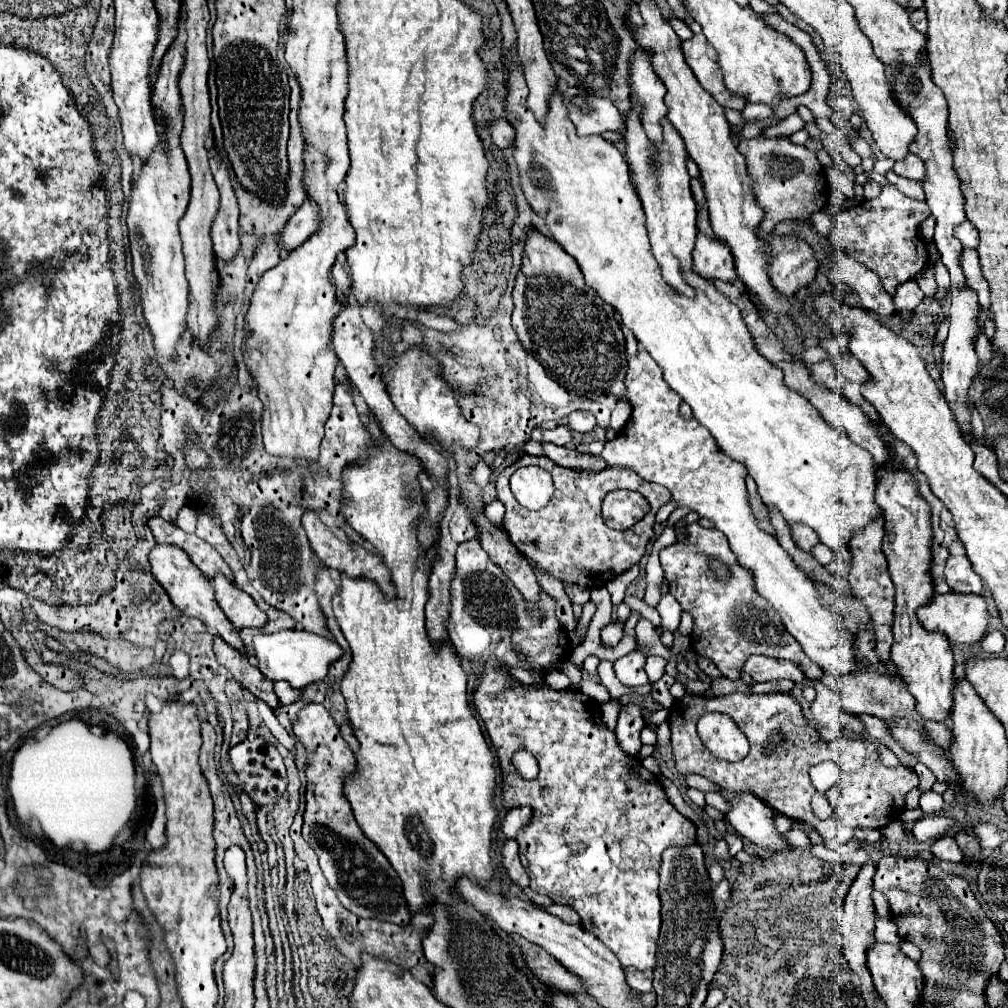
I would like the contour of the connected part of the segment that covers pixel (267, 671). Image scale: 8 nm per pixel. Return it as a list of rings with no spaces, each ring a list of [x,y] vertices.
[[[281,630],[275,634],[257,634],[253,638],[253,648],[257,656],[257,668],[269,680],[285,680],[291,688],[303,688],[311,682],[325,678],[331,662],[341,658],[343,650],[329,638],[309,634],[305,630]]]

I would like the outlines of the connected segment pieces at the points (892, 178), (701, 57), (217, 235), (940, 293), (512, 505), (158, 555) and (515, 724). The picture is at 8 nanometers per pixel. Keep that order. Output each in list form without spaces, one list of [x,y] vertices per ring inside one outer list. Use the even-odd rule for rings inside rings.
[[[889,170],[885,174],[885,180],[895,184],[903,194],[911,196],[911,198],[917,198],[917,200],[925,200],[925,192],[923,192],[923,184],[921,182],[915,182],[915,180],[909,180],[909,178],[903,178],[899,174],[895,174],[893,170]]]
[[[695,34],[687,42],[683,42],[683,54],[685,54],[685,60],[687,60],[689,68],[697,76],[699,84],[707,92],[711,92],[711,96],[721,106],[727,106],[727,108],[737,111],[743,110],[745,107],[745,98],[737,98],[737,96],[733,96],[725,88],[723,74],[721,74],[721,68],[717,64],[715,50],[707,44],[707,40],[705,40],[703,34]]]
[[[215,150],[209,152],[211,172],[213,172],[217,188],[221,192],[221,208],[217,212],[213,226],[211,226],[211,240],[213,240],[215,258],[221,262],[229,262],[241,246],[239,208],[237,208],[237,200],[235,200],[235,192],[233,192],[229,174],[227,174],[225,166],[215,160],[215,154],[217,154]]]
[[[941,262],[935,264],[935,276],[937,276],[937,294],[935,294],[935,300],[939,304],[943,304],[945,296],[949,294],[949,272],[947,272],[947,268]]]
[[[531,454],[521,456],[513,466],[505,468],[499,474],[497,496],[507,508],[503,526],[511,538],[511,542],[517,546],[517,550],[523,556],[531,558],[539,568],[543,568],[543,570],[551,572],[553,576],[557,576],[559,580],[563,580],[565,584],[573,582],[583,588],[605,586],[613,576],[629,570],[633,564],[639,564],[641,558],[645,556],[645,546],[653,536],[653,522],[655,522],[657,510],[671,500],[667,488],[645,482],[643,478],[635,476],[635,472],[629,472],[627,468],[615,466],[615,468],[605,468],[605,470],[593,474],[593,472],[585,472],[585,470],[567,470],[567,468],[555,466],[545,456],[531,456]],[[529,464],[537,464],[541,468],[549,470],[551,474],[557,472],[557,474],[553,474],[557,492],[553,494],[551,502],[537,512],[523,508],[515,500],[515,496],[511,494],[511,488],[509,488],[511,474]],[[617,488],[629,488],[629,490],[637,490],[637,492],[645,494],[647,502],[651,504],[647,522],[637,522],[637,526],[633,526],[625,532],[609,530],[605,526],[605,522],[601,518],[601,502],[611,490],[617,490]]]
[[[159,544],[159,546],[155,546],[151,550],[149,564],[151,564],[151,574],[155,576],[155,580],[165,588],[165,592],[171,598],[171,602],[183,614],[199,618],[205,626],[209,626],[209,630],[215,630],[215,634],[219,634],[227,644],[231,644],[233,648],[245,652],[237,628],[223,616],[221,608],[215,602],[215,594],[213,594],[211,582],[199,572],[199,568],[195,568],[195,564],[191,564],[191,560],[187,560],[187,554],[181,548],[175,548],[175,546],[169,546],[169,544],[167,546],[165,544]]]
[[[485,662],[473,702],[499,756],[507,808],[513,808],[511,804],[529,804],[533,808],[531,822],[517,836],[521,864],[531,878],[531,890],[547,894],[555,904],[571,906],[581,916],[581,926],[615,952],[623,970],[655,970],[655,948],[661,930],[661,854],[671,846],[687,848],[695,844],[697,826],[675,810],[657,776],[647,772],[639,758],[627,756],[619,748],[615,732],[607,730],[601,720],[601,706],[595,700],[569,688],[561,692],[551,688],[527,692],[523,686],[509,686],[505,674],[495,670],[497,666],[503,666],[503,662]],[[519,748],[525,748],[537,758],[537,778],[523,780],[515,774],[511,756]]]

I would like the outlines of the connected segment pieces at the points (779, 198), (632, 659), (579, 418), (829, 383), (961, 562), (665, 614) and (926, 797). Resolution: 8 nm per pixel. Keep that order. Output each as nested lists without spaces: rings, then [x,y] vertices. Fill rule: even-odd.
[[[753,138],[739,144],[739,152],[747,160],[747,170],[753,180],[753,194],[759,200],[759,206],[765,210],[765,220],[761,230],[769,234],[775,224],[783,220],[809,220],[813,212],[825,208],[825,170],[817,160],[817,154],[805,146],[789,142],[789,138]]]
[[[633,650],[615,662],[615,674],[623,686],[637,688],[637,686],[643,686],[649,682],[643,666],[645,666],[645,656],[641,652]]]
[[[571,412],[567,424],[575,432],[591,432],[595,428],[595,416],[591,412]]]
[[[825,358],[819,364],[813,364],[811,370],[813,370],[813,376],[823,386],[833,388],[833,390],[839,390],[843,386],[843,378],[839,376],[839,372],[835,372],[835,364],[831,364],[831,358]]]
[[[949,556],[945,566],[945,580],[953,592],[981,594],[983,590],[981,576],[971,568],[971,562],[965,556]]]
[[[665,594],[665,596],[661,596],[661,600],[659,600],[659,604],[657,604],[657,610],[659,610],[659,614],[661,614],[661,624],[667,628],[667,630],[671,630],[671,632],[675,632],[677,628],[679,628],[679,622],[681,622],[681,606],[679,606],[679,602],[673,598],[673,596],[669,596],[669,594]]]
[[[933,790],[923,792],[919,798],[919,807],[927,815],[940,811],[943,803],[942,795],[937,794]]]

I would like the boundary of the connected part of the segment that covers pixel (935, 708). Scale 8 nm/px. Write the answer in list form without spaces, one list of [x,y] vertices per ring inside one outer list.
[[[887,440],[885,444],[893,460],[877,470],[875,504],[881,508],[885,518],[883,554],[889,562],[889,574],[897,590],[893,622],[895,644],[891,648],[891,662],[897,666],[897,674],[907,682],[907,690],[915,696],[917,712],[927,720],[945,720],[953,706],[953,652],[943,632],[927,632],[917,618],[917,608],[931,602],[935,596],[935,584],[931,576],[931,508],[919,494],[915,476],[909,470],[903,470],[901,462],[895,460],[895,442]]]

